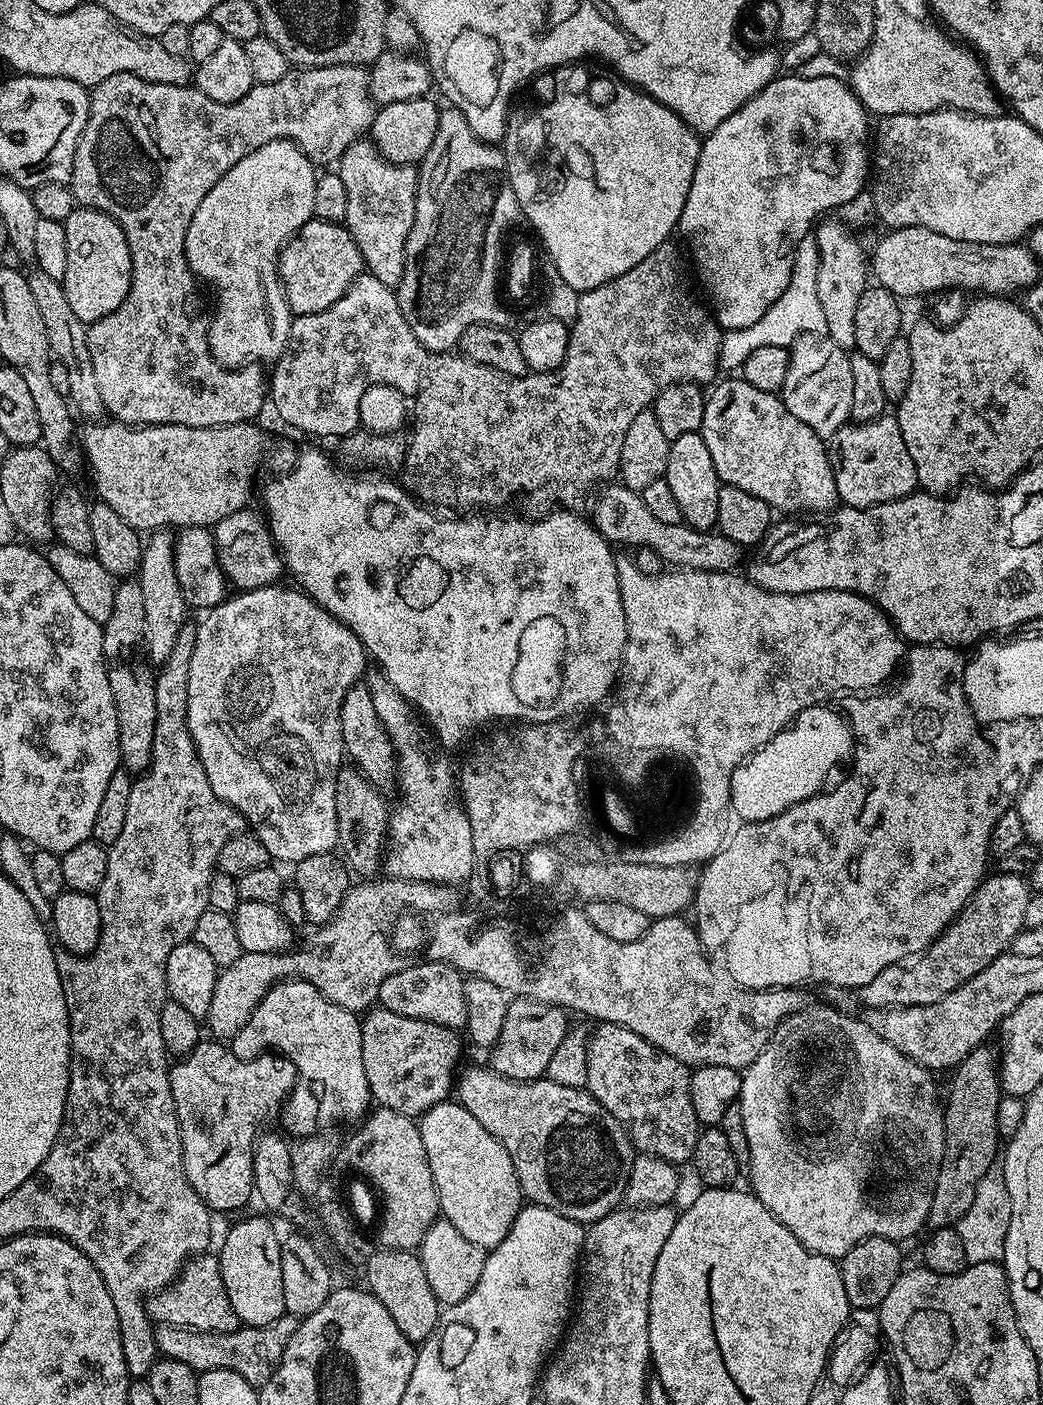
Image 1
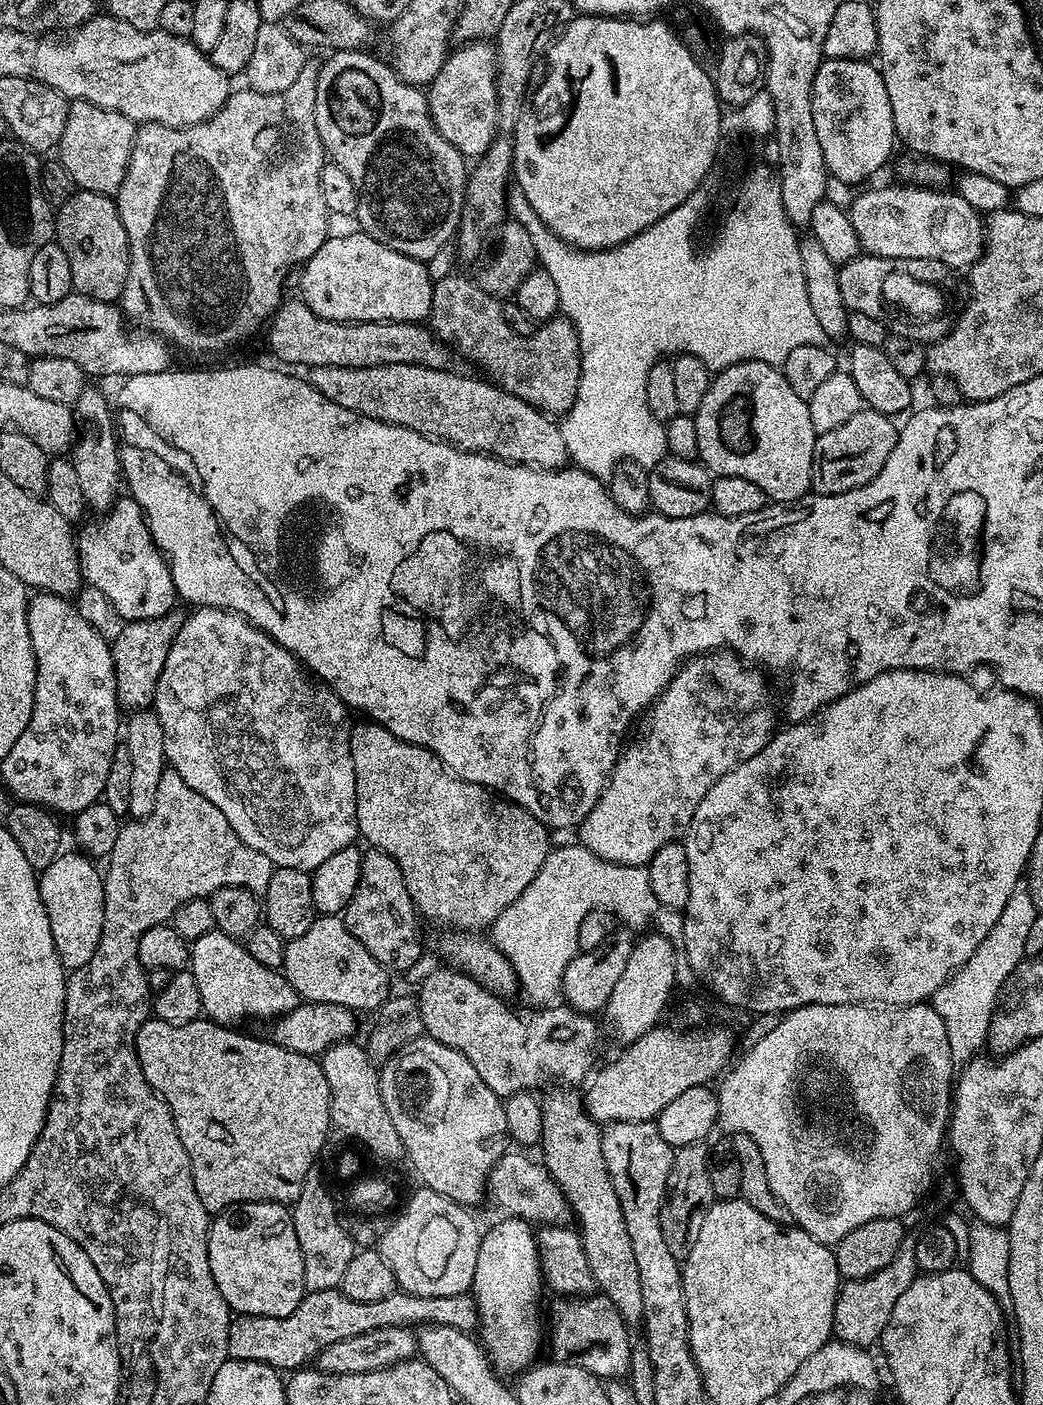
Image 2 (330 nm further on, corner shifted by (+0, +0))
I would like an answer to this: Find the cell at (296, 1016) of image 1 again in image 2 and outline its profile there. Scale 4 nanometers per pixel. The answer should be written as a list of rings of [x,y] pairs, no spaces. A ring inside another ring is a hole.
[[[219,930],[202,934],[202,938],[191,941],[190,944],[190,970],[194,974],[194,982],[198,982],[198,994],[202,994],[203,1015],[217,1024],[225,1026],[239,1025],[239,1020],[268,1020],[275,1021],[294,1010],[301,1003],[300,996],[290,986],[283,971],[262,966],[254,958],[250,958],[247,947],[237,937],[228,936]]]

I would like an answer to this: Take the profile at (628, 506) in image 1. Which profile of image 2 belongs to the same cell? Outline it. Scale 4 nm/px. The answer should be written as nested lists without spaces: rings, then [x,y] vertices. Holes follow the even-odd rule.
[[[387,364],[384,368],[313,368],[310,383],[330,402],[346,410],[354,410],[363,416],[381,420],[387,424],[397,424],[427,436],[429,440],[438,440],[450,444],[464,452],[482,452],[486,456],[495,456],[507,464],[521,464],[527,468],[539,468],[541,472],[554,472],[569,463],[566,441],[562,438],[559,423],[551,415],[539,408],[530,406],[525,400],[519,400],[513,392],[505,392],[487,379],[475,380],[472,376],[459,376],[444,368],[427,368],[421,364]]]

